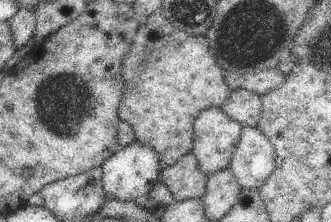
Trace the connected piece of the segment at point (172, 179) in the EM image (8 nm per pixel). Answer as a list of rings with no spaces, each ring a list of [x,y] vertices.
[[[184,155],[176,164],[163,167],[158,181],[164,183],[175,201],[202,199],[206,192],[207,177],[199,167],[196,155]]]

